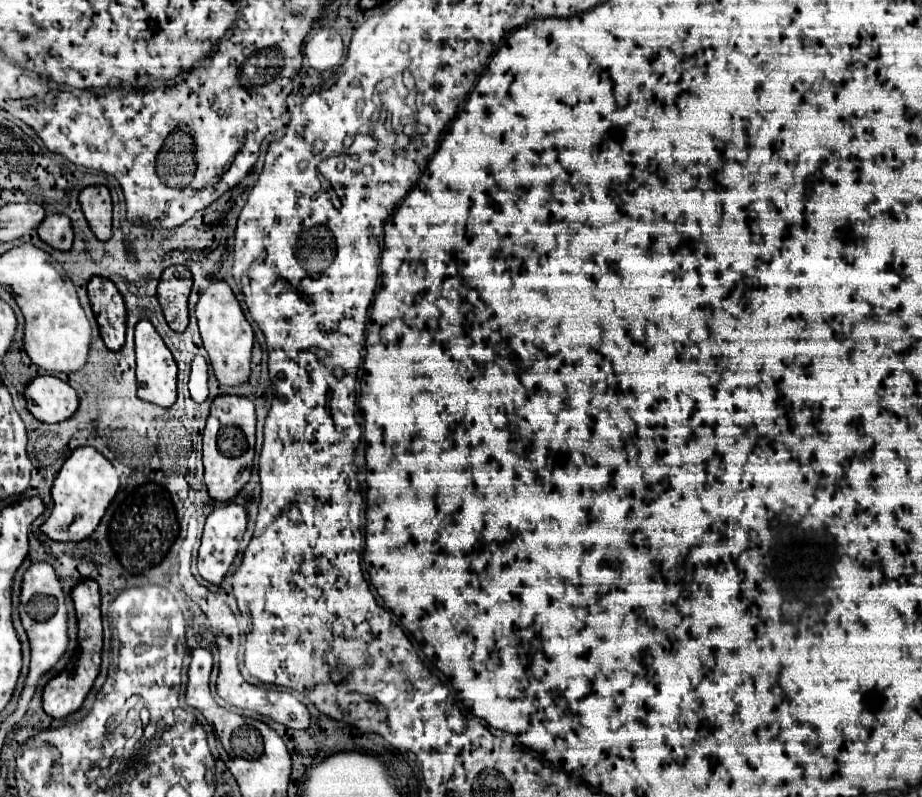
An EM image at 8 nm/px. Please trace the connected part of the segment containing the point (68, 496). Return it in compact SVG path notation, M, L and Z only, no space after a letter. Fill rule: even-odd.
M90 446L76 448L66 458L66 462L62 464L60 472L54 478L52 484L54 508L48 520L40 526L40 530L52 540L60 542L80 542L88 538L96 530L100 516L104 516L118 488L120 488L120 478L116 468L96 448Z

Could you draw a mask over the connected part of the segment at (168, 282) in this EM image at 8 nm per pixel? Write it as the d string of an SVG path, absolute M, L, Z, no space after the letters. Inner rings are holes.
M170 266L162 272L162 278L160 278L160 284L158 284L158 302L162 306L162 312L166 316L166 322L168 326L174 330L174 332L184 332L186 326L188 326L188 296L190 296L190 288L192 288L192 278L188 274L186 266Z

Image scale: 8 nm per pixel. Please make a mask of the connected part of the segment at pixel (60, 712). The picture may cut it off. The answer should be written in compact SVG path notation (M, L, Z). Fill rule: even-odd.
M92 578L80 580L72 588L72 600L74 600L74 610L78 618L78 660L74 666L62 670L58 676L54 676L46 686L42 694L42 706L44 712L52 718L64 718L72 712L76 712L86 694L90 692L98 672L100 672L100 654L102 654L102 618L100 618L100 592L98 584Z

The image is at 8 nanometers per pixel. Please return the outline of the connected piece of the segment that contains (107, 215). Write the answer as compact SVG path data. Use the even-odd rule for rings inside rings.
M88 186L80 192L82 212L98 240L106 242L112 236L112 198L106 186Z

